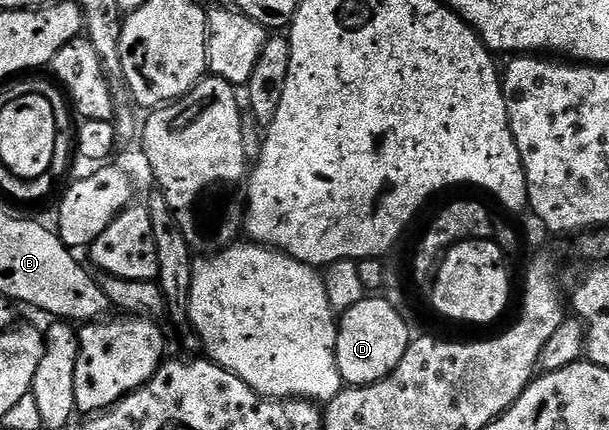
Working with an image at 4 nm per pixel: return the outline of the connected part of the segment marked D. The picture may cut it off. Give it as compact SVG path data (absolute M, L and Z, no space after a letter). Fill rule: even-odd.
M364 297L357 305L342 312L337 323L339 336L335 342L335 356L344 384L368 387L394 373L397 365L401 365L413 338L407 322L405 316L382 297Z

